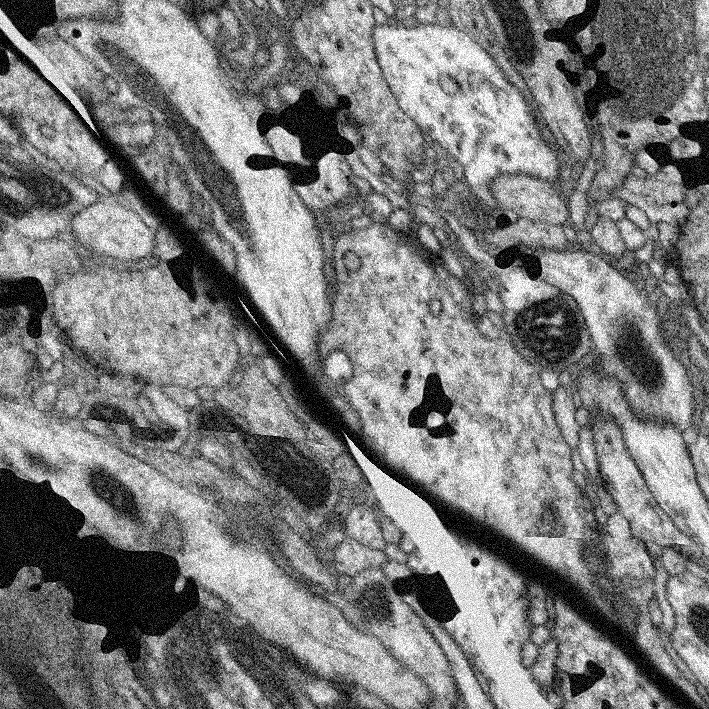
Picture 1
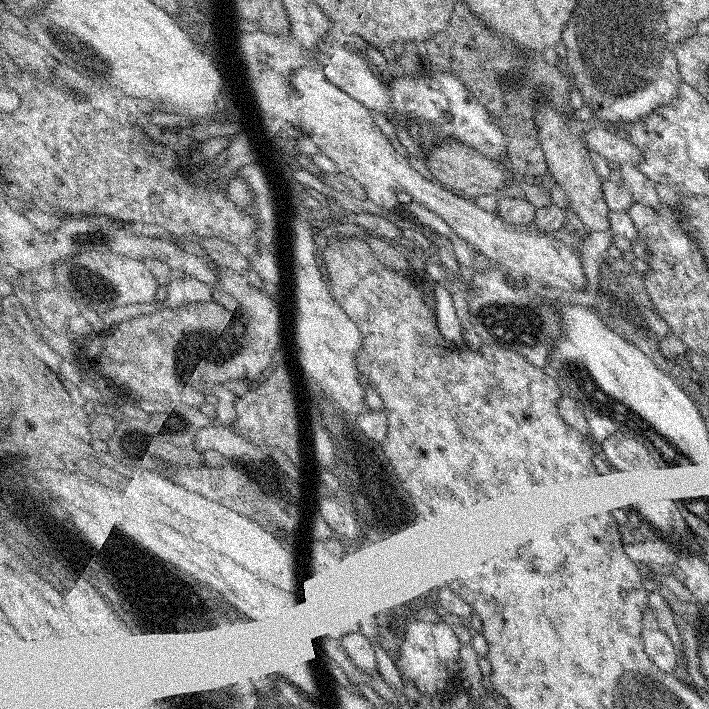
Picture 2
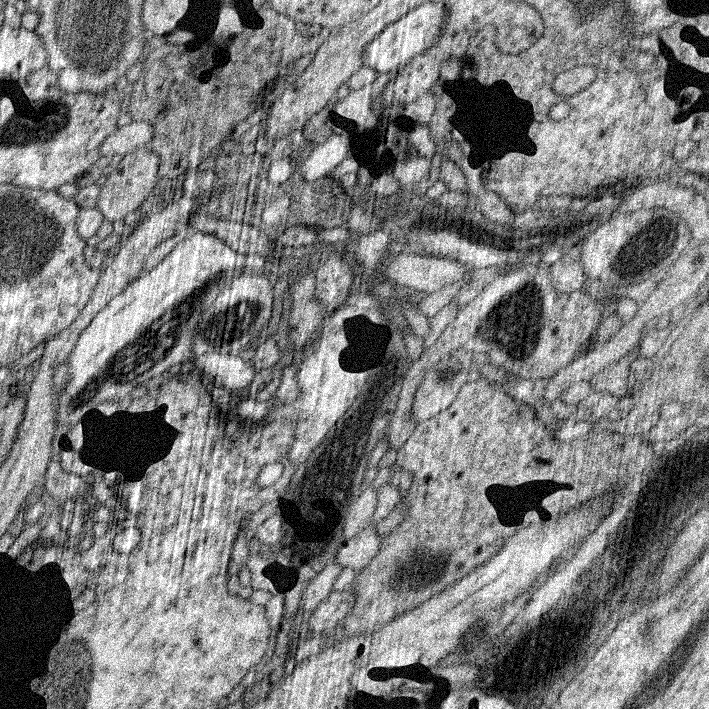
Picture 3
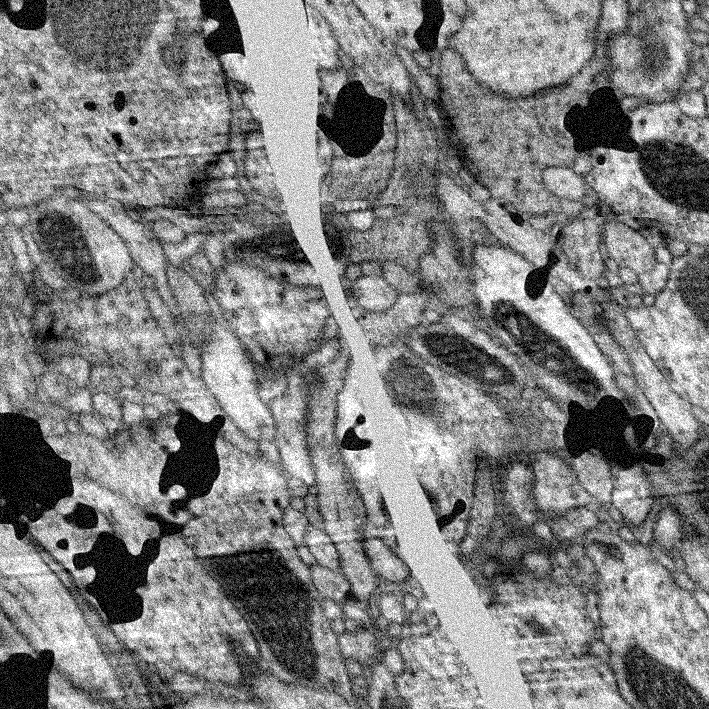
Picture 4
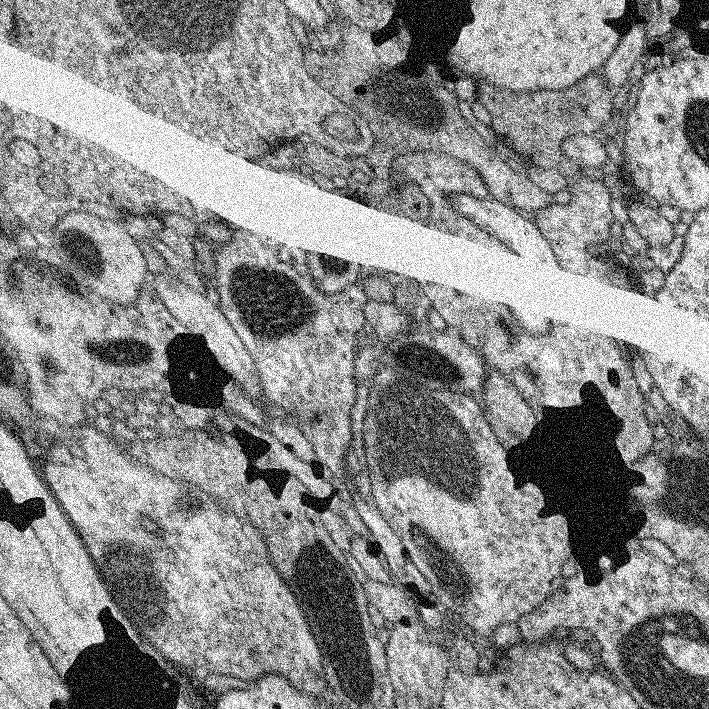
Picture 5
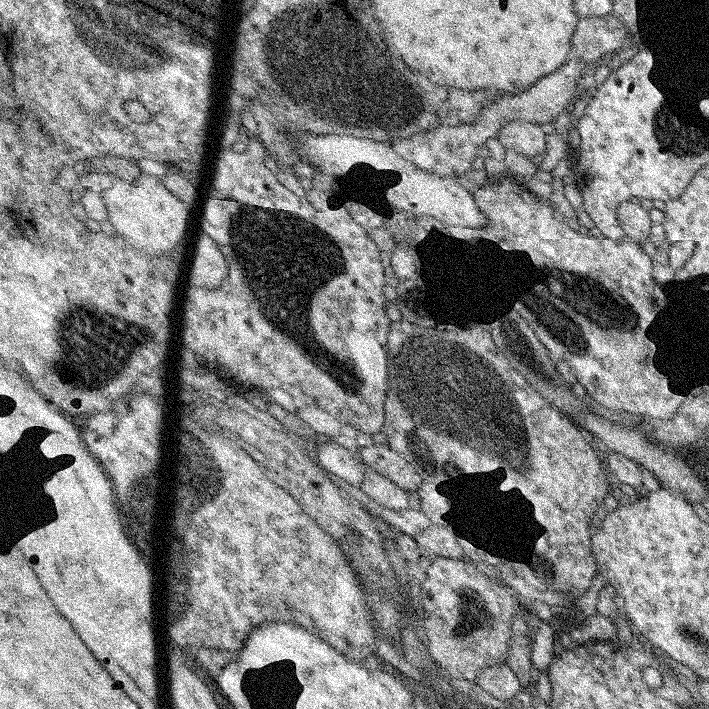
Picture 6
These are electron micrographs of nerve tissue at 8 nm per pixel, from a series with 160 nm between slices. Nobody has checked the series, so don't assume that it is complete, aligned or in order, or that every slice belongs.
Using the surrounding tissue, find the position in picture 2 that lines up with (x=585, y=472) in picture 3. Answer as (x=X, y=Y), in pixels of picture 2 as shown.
(x=161, y=471)

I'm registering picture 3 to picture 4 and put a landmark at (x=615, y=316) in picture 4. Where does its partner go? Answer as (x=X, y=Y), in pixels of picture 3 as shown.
(x=122, y=271)

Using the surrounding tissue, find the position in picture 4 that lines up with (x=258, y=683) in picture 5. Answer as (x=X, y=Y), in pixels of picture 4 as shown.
(x=212, y=689)

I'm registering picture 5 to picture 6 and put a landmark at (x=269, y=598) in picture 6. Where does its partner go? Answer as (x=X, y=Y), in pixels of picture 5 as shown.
(x=265, y=628)

